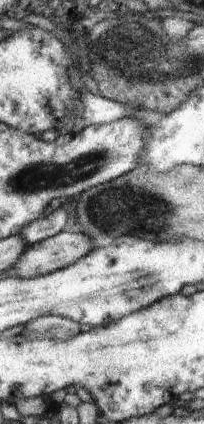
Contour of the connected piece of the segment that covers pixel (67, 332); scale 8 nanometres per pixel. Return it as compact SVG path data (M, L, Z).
M44 315L24 325L21 335L29 340L49 339L57 341L72 340L82 331L79 324L67 317Z

